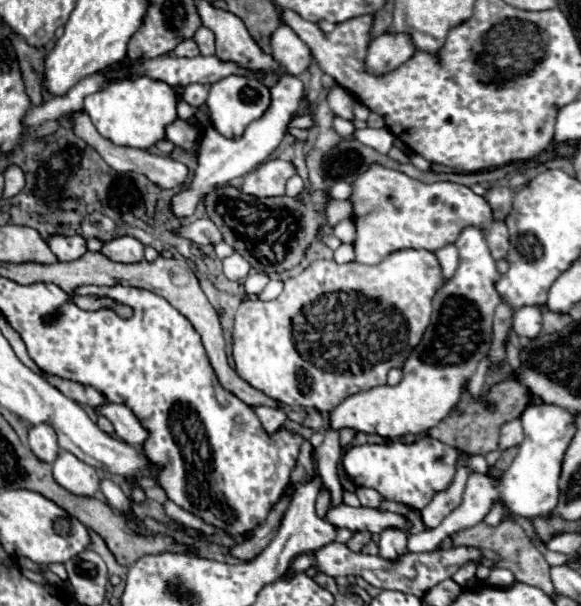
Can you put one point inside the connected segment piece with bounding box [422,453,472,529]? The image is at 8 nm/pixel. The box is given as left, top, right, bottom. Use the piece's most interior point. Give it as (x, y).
(442, 503)

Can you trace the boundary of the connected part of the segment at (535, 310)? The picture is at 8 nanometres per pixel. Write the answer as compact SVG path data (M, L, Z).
M526 305L514 313L514 331L520 337L534 339L542 329L542 309L536 305Z

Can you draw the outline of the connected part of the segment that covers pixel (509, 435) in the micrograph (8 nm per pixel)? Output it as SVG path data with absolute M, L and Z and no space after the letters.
M518 419L502 425L502 429L500 429L500 451L508 449L508 447L516 447L522 441L524 441L524 431L522 431L522 425Z

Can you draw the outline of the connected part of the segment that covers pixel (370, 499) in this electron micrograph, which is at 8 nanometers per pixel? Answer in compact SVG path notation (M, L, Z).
M358 487L356 489L356 495L362 503L362 507L380 507L382 503L382 495L376 491L376 489L368 489L368 487Z

